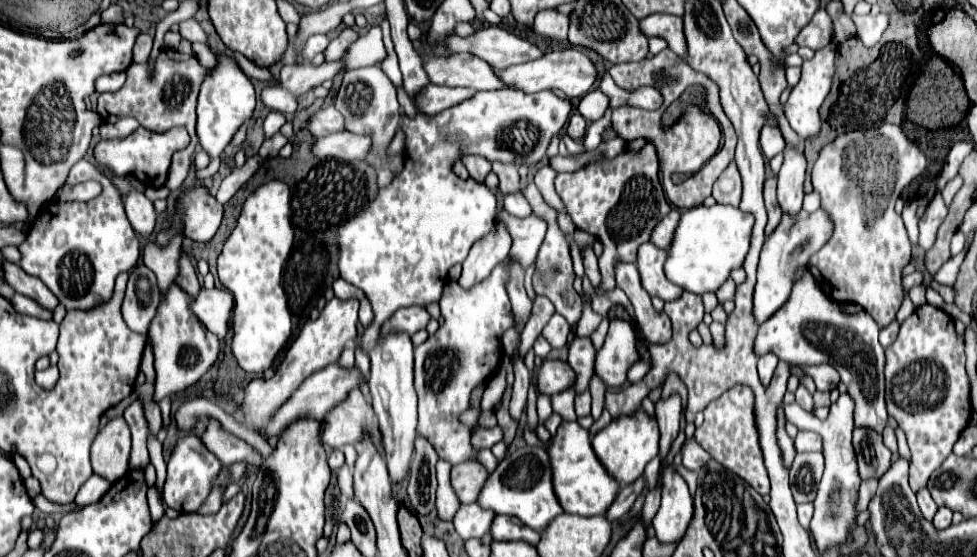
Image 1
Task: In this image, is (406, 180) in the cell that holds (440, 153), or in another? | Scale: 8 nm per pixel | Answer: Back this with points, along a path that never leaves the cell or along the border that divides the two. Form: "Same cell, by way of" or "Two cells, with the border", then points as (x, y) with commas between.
Same cell, by way of (423, 168)

